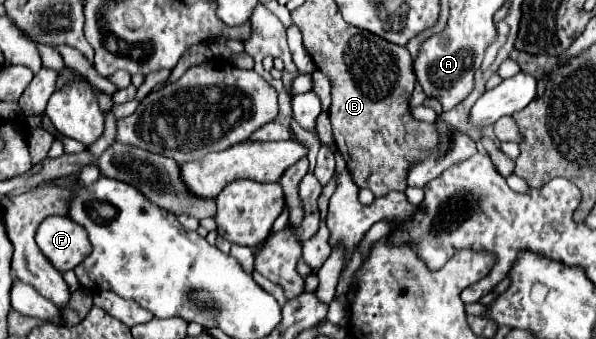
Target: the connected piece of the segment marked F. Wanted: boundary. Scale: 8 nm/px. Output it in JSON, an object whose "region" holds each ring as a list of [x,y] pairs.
{"region":[[[47,216],[41,222],[35,240],[49,262],[61,272],[73,270],[91,252],[85,228],[69,216]]]}

